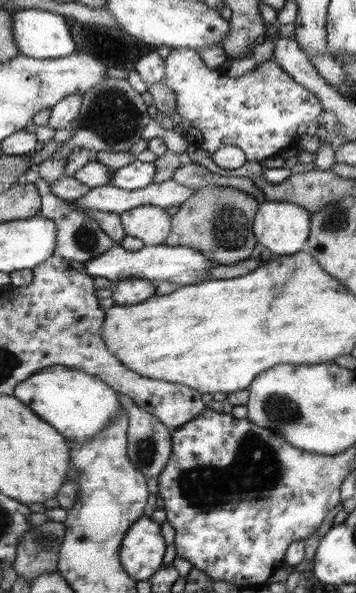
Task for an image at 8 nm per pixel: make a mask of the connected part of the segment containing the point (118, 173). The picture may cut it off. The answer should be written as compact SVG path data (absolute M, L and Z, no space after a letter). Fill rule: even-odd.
M136 160L114 171L110 184L124 190L143 189L153 183L154 163Z

